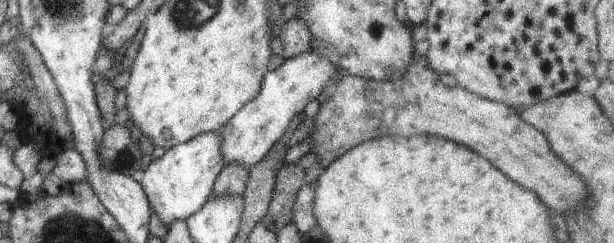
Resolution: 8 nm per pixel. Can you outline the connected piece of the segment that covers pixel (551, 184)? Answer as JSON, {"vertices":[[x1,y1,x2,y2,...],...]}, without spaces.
{"vertices":[[410,63,406,67,404,77,398,81,374,81,374,79,362,79,361,77,343,73,336,81,338,89,330,99,326,99,318,115,314,118,314,129,310,136,312,140,313,153,316,153,319,163,327,168,330,163,348,153,353,147,362,142,373,140,382,135,434,135,444,137,448,141,460,143,476,153,480,153,486,161,490,161,494,167,498,167,506,177,520,183,526,189,532,189,542,203,546,203,550,209,558,213,572,211,576,205,580,205,586,197,586,187,574,175,570,167,566,167,557,155,552,153,552,148,546,136,535,127,522,121,519,110,508,107,504,103,479,98,474,93,462,89,462,87,451,83,444,76,436,73,432,68]]}

